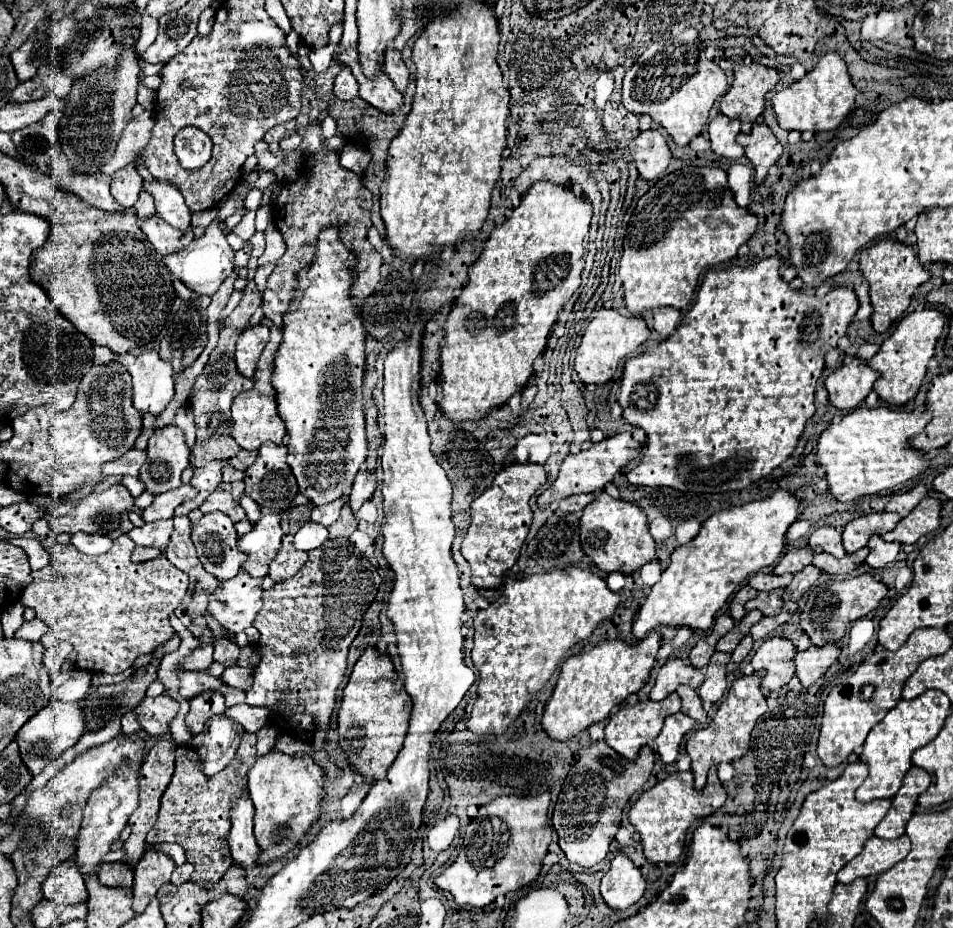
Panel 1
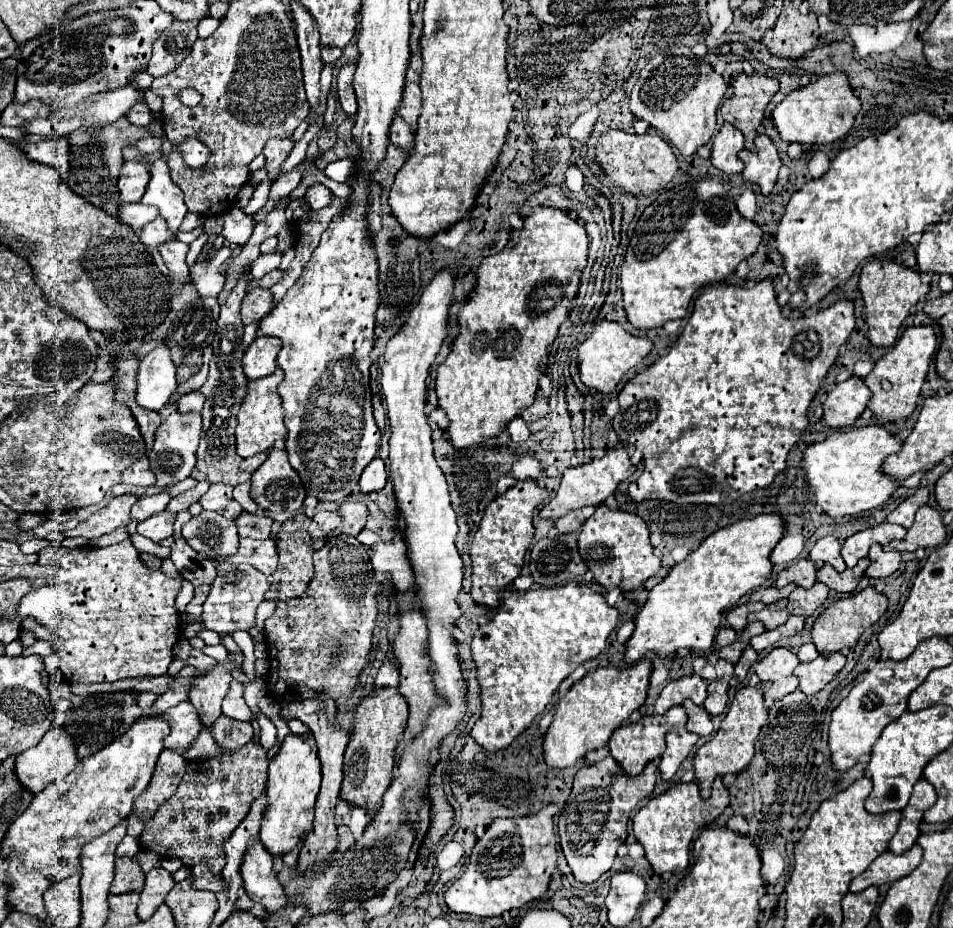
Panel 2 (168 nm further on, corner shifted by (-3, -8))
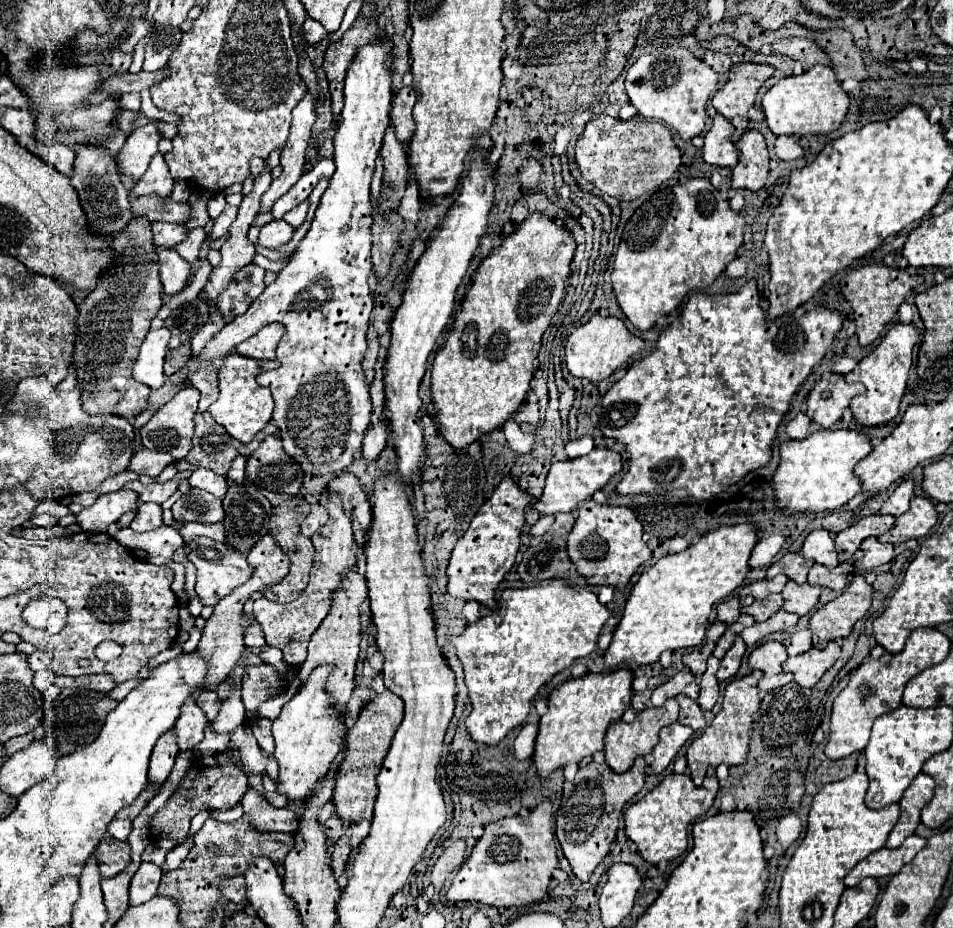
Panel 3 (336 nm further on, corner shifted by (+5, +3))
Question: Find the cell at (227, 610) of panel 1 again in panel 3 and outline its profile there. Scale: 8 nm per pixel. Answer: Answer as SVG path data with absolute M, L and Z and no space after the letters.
M199 536L199 538L195 538L187 546L191 548L189 560L197 568L197 584L195 584L195 590L197 590L197 596L199 596L199 600L201 600L203 606L215 606L221 598L225 598L227 594L231 594L237 586L245 584L253 576L253 572L255 572L255 568L247 562L245 554L241 554L237 550L231 550L225 544L213 542L207 536Z

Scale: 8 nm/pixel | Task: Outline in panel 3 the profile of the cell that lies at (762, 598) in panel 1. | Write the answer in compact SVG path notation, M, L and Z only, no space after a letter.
M769 594L767 598L763 600L755 600L751 606L745 606L741 608L743 614L751 614L757 622L765 622L771 614L775 614L777 610L781 610L781 594Z

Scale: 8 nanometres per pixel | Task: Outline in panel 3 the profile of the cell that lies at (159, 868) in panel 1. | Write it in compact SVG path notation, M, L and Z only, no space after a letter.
M143 862L133 876L133 882L129 888L129 904L137 906L137 904L151 900L157 894L161 876L163 876L163 870L159 866L151 862Z

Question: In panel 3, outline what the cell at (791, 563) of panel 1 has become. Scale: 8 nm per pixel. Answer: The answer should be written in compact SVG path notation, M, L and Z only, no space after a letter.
M787 552L785 556L781 556L775 564L769 566L767 570L767 578L775 578L777 574L787 574L791 580L795 580L797 584L803 584L807 580L807 572L813 566L811 560L807 560L803 554L797 552Z

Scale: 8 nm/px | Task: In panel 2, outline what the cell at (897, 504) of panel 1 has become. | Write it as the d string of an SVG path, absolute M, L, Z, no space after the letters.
M919 487L911 497L907 497L905 501L901 501L889 515L887 515L887 521L889 523L897 523L897 525L903 525L903 527L911 527L913 525L913 519L915 519L915 513L921 505L927 503L927 497L929 497L929 491L925 487Z

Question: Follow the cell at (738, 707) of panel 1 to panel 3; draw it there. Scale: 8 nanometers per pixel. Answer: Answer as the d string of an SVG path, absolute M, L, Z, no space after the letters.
M753 672L749 676L743 676L739 680L733 680L725 688L723 704L719 714L713 718L709 728L705 728L689 746L687 746L687 768L693 778L695 786L703 784L707 766L719 766L719 764L741 764L747 758L749 750L749 728L753 724L753 714L759 710L759 690L757 680L761 678L761 672Z

